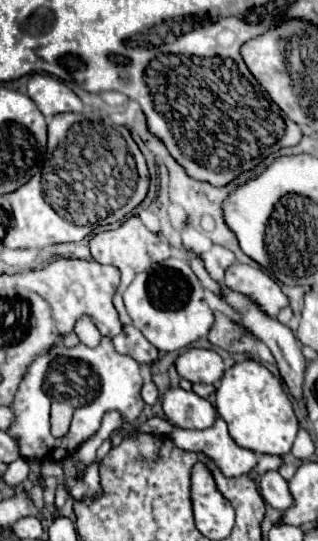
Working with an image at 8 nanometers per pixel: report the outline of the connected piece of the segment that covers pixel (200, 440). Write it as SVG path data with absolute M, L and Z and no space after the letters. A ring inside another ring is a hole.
M217 418L217 422L207 430L175 428L169 438L183 450L199 450L207 454L225 476L249 474L257 466L257 454L253 450L237 446L227 432L227 424L221 418Z

